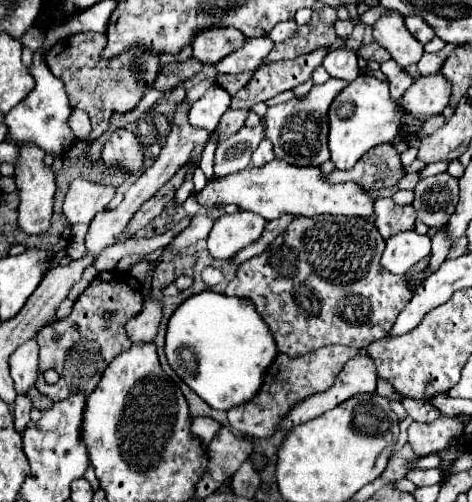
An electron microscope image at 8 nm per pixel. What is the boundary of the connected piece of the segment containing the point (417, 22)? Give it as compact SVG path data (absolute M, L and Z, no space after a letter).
M406 17L404 23L420 43L430 43L434 39L434 35L436 35L434 29L422 17Z

